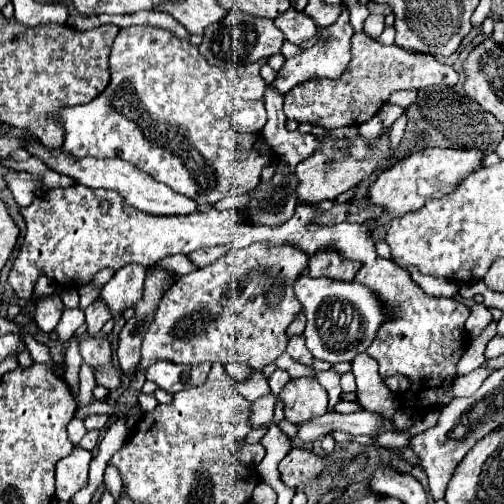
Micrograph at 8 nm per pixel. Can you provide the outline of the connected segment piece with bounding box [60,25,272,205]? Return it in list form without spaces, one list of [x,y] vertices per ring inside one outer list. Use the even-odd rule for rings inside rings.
[[[136,25],[136,27],[126,27],[120,29],[114,45],[112,45],[112,53],[110,53],[110,71],[112,71],[112,81],[110,85],[104,89],[104,93],[100,93],[96,99],[92,99],[86,105],[78,105],[78,107],[64,107],[62,109],[62,125],[66,129],[66,139],[64,139],[64,151],[72,153],[74,157],[96,157],[96,159],[106,159],[106,157],[118,157],[124,159],[132,165],[136,165],[138,169],[142,169],[144,173],[148,173],[150,177],[154,177],[156,181],[168,185],[172,191],[186,195],[190,199],[198,199],[200,191],[202,191],[202,205],[212,205],[224,197],[230,195],[244,195],[248,191],[252,191],[258,183],[260,183],[260,171],[264,167],[264,163],[268,159],[272,159],[272,149],[266,145],[262,135],[238,135],[232,125],[230,125],[230,113],[232,107],[236,107],[236,103],[240,101],[240,97],[236,95],[236,71],[234,69],[220,69],[220,67],[212,67],[208,65],[208,61],[204,61],[198,53],[198,47],[194,47],[192,43],[188,43],[186,39],[178,39],[172,31],[162,29],[162,27],[150,27],[150,25]]]

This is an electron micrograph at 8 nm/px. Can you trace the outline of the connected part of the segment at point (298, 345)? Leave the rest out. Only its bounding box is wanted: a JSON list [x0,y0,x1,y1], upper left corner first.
[286,335,314,367]

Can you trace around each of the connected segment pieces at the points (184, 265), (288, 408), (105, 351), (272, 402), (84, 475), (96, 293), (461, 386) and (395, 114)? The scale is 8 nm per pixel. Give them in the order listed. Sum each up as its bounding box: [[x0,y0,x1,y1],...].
[[146,254,196,276],[278,377,328,425],[80,337,112,367],[250,393,276,427],[56,447,92,501],[78,283,102,309],[452,365,492,397],[378,103,404,127]]

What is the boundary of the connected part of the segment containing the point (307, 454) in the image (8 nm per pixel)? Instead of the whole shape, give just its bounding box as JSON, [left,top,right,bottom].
[278,449,324,487]

